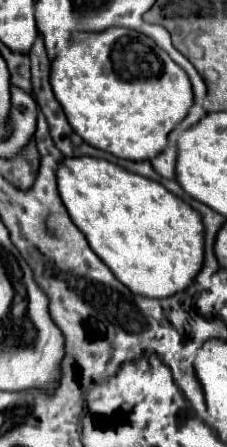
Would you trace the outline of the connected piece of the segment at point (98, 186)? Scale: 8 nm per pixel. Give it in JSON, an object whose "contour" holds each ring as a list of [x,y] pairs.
{"contour":[[[71,157],[59,163],[57,185],[63,205],[67,207],[73,223],[85,233],[97,257],[125,287],[131,289],[131,293],[151,299],[165,299],[185,291],[185,287],[189,287],[193,283],[193,277],[197,277],[197,273],[201,271],[205,253],[205,231],[201,215],[183,199],[167,191],[161,183],[129,173],[105,159]]]}

